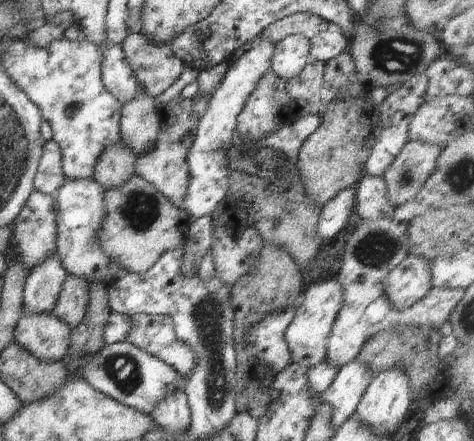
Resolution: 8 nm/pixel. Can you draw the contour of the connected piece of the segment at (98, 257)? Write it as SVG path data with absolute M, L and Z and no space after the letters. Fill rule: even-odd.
M64 178L62 187L56 191L56 252L60 257L64 269L68 275L80 277L88 283L96 281L108 285L127 272L122 269L116 261L112 261L108 255L104 255L101 246L98 244L100 227L104 225L106 217L106 205L104 205L103 188L94 179L68 179Z

